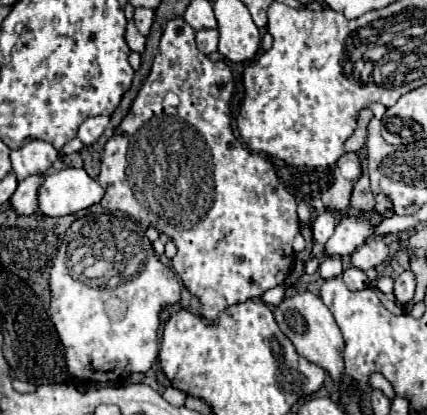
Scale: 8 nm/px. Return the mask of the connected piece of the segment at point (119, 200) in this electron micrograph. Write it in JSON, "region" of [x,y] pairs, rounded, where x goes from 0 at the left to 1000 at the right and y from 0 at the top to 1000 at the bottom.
{"region":[[[424,41],[400,46],[391,55],[386,75],[382,75],[382,89],[377,89],[377,104],[372,104],[372,123],[368,123],[368,137],[358,147],[358,161],[354,161],[349,186],[340,190],[340,200],[335,200],[321,239],[311,243],[297,282],[269,311],[265,330],[251,340],[246,364],[237,373],[232,446],[241,446],[241,455],[246,455],[246,470],[241,470],[237,494],[246,504],[255,504],[255,508],[279,504],[279,508],[307,518],[330,542],[358,547],[358,552],[386,561],[415,590],[415,614],[405,619],[405,653],[429,672],[429,687],[471,725],[471,759],[485,773],[504,773],[513,764],[513,754],[527,740],[536,740],[536,735],[550,735],[550,730],[564,730],[564,725],[578,725],[578,720],[597,720],[616,701],[658,687],[663,672],[672,667],[672,658],[681,653],[681,634],[686,634],[686,576],[700,561],[696,484],[691,484],[691,475],[649,431],[635,393],[616,373],[588,369],[546,325],[546,311],[541,311],[541,267],[536,267],[546,210],[550,210],[546,176],[532,161],[532,152],[527,147],[494,147],[485,133],[475,133],[461,118],[461,108],[457,108],[457,75],[447,70],[447,60],[438,60],[438,51],[429,51]]]}

